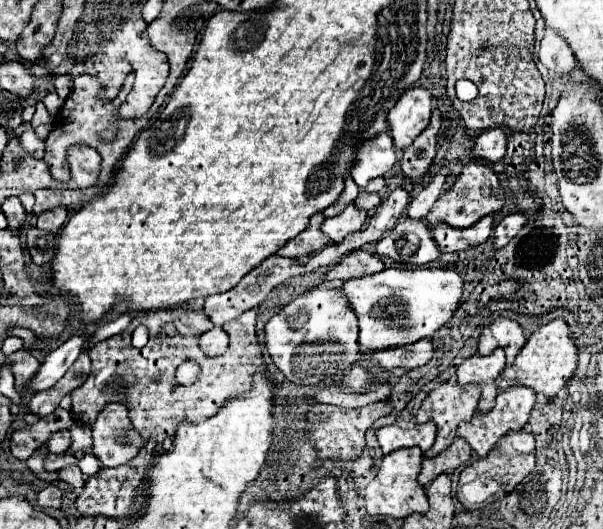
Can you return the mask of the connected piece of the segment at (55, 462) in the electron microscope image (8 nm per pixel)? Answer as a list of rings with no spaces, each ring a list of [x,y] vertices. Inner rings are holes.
[[[74,452],[74,454],[48,454],[44,466],[46,466],[46,470],[56,472],[56,470],[62,470],[62,468],[66,468],[70,464],[78,464],[78,460],[82,456],[84,456],[84,452]]]

